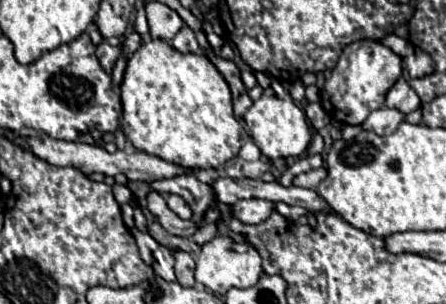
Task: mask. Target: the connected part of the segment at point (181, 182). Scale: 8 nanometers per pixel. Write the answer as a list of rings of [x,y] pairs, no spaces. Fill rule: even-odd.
[[[176,175],[176,177],[166,177],[166,179],[152,179],[152,181],[148,181],[148,185],[154,191],[178,193],[180,197],[184,197],[192,210],[192,221],[194,223],[198,223],[204,217],[204,211],[214,201],[214,193],[210,193],[210,187],[206,183],[200,183],[192,175]]]

